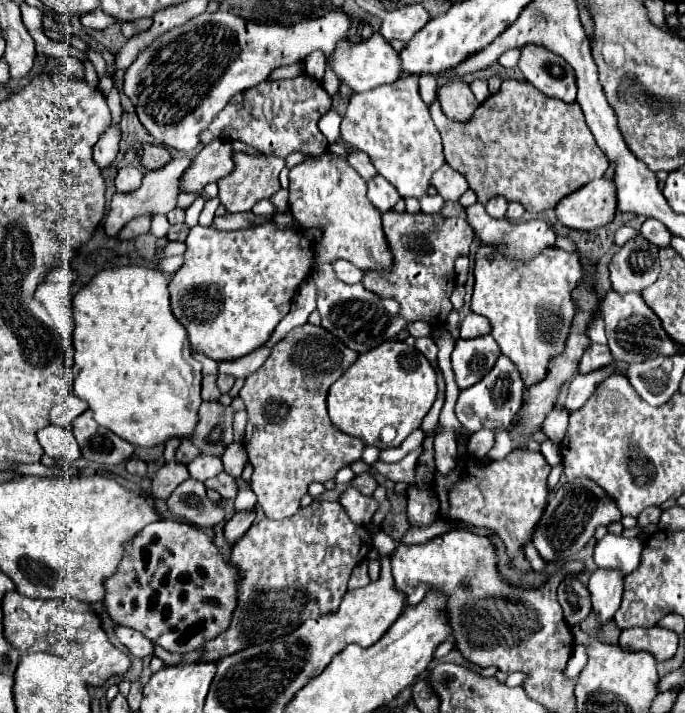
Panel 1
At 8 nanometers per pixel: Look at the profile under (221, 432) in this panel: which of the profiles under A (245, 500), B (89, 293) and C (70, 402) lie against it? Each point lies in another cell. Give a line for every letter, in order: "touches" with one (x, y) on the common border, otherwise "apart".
A: apart
B: touches (197, 419)
C: apart

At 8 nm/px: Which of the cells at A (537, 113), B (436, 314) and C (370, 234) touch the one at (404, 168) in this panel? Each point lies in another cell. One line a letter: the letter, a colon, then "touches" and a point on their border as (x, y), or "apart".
A: touches (439, 132)
B: touches (429, 213)
C: touches (335, 153)

